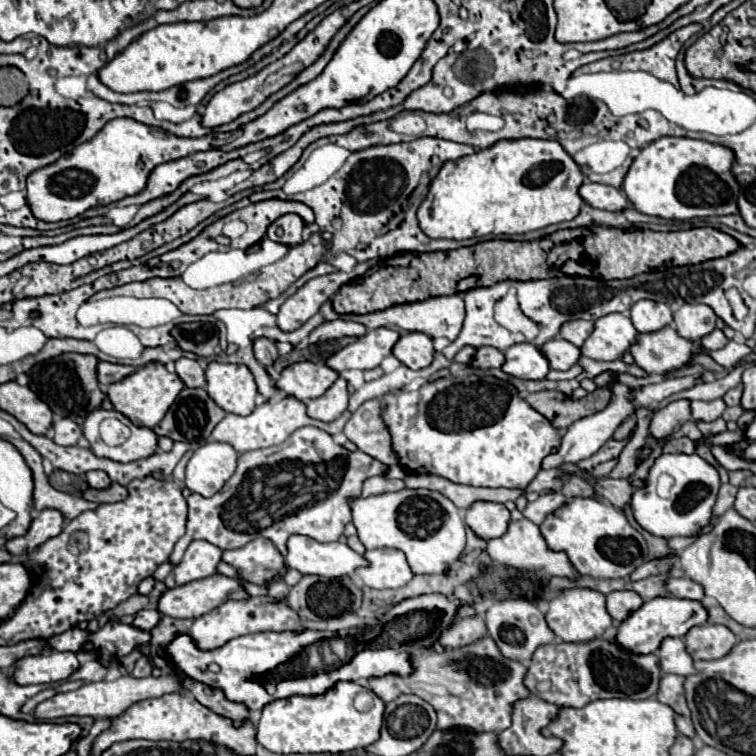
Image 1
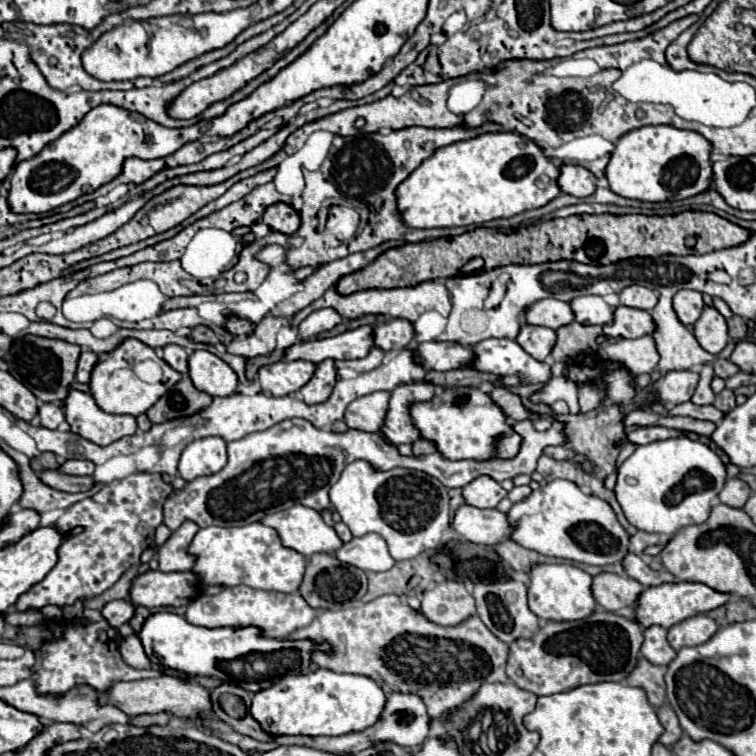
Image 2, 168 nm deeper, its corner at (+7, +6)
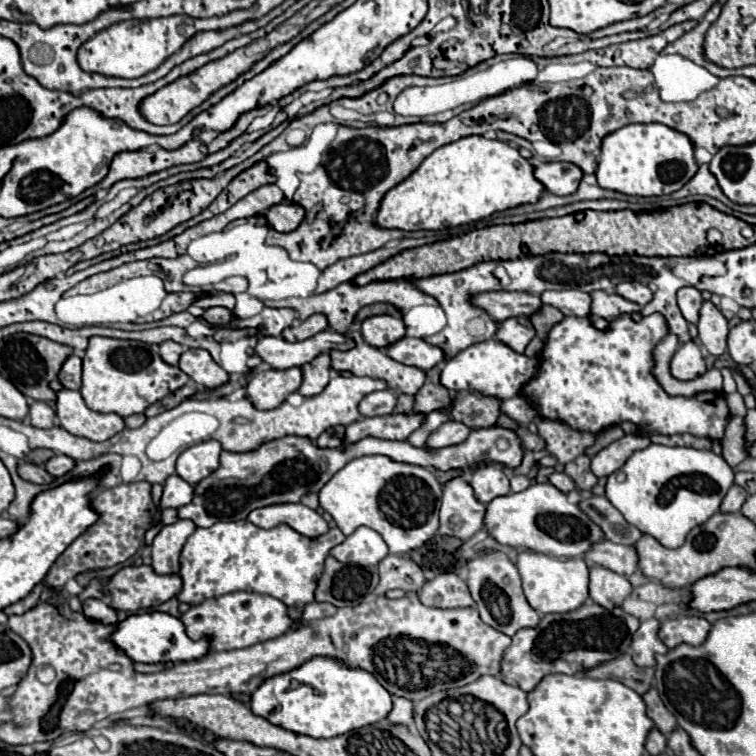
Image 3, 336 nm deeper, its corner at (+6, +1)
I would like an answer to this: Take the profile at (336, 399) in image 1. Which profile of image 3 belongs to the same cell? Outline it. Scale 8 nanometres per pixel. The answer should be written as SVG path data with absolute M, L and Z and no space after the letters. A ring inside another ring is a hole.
M321 353L317 355L313 361L305 363L301 367L303 373L303 381L301 387L297 389L303 397L311 397L317 395L325 389L325 385L329 383L329 369L331 369L331 359L329 353Z

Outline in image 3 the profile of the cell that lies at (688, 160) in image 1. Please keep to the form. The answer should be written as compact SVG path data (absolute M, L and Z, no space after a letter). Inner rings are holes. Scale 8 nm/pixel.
M629 123L601 141L601 155L597 159L597 185L625 195L669 195L685 185L697 171L693 159L693 143L687 135L673 131L661 123Z

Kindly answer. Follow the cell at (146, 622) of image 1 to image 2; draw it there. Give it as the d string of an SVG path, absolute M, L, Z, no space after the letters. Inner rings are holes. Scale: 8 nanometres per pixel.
M114 600L104 606L102 614L112 628L120 628L134 616L134 610L136 610L136 606L130 600Z

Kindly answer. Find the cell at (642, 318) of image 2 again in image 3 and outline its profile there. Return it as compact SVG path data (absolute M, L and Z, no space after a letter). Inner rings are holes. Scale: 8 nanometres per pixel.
M591 291L591 313L603 319L615 319L621 313L633 313L641 311L641 307L633 301L623 299L617 293L607 293L607 291Z

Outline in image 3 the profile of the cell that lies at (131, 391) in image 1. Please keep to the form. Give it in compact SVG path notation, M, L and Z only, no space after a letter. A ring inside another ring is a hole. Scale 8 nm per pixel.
M91 337L83 357L81 395L89 409L99 413L117 413L121 417L143 413L149 405L187 385L189 377L173 365L167 365L151 345L143 341L125 341L109 337Z

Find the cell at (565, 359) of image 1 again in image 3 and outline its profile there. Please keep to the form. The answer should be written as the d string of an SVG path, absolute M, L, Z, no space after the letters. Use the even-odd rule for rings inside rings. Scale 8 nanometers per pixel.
M509 317L499 323L497 339L517 353L523 353L527 343L535 337L533 325L525 317Z

